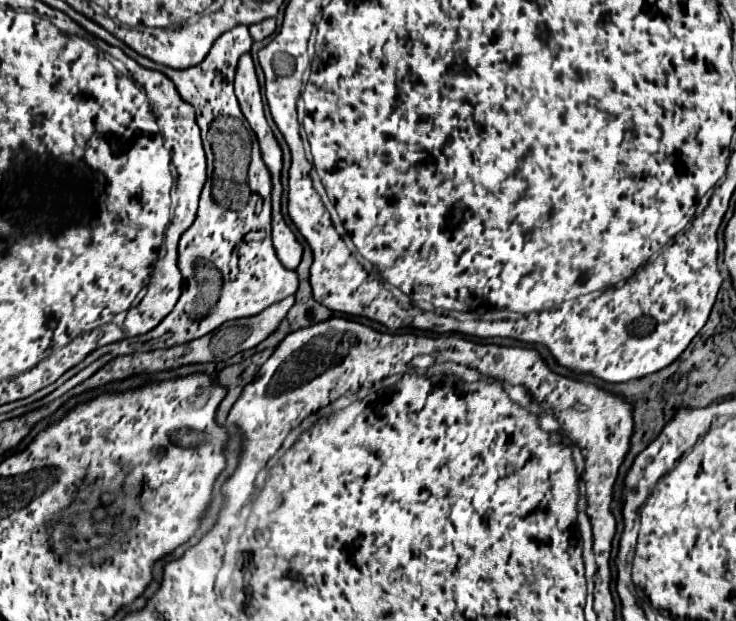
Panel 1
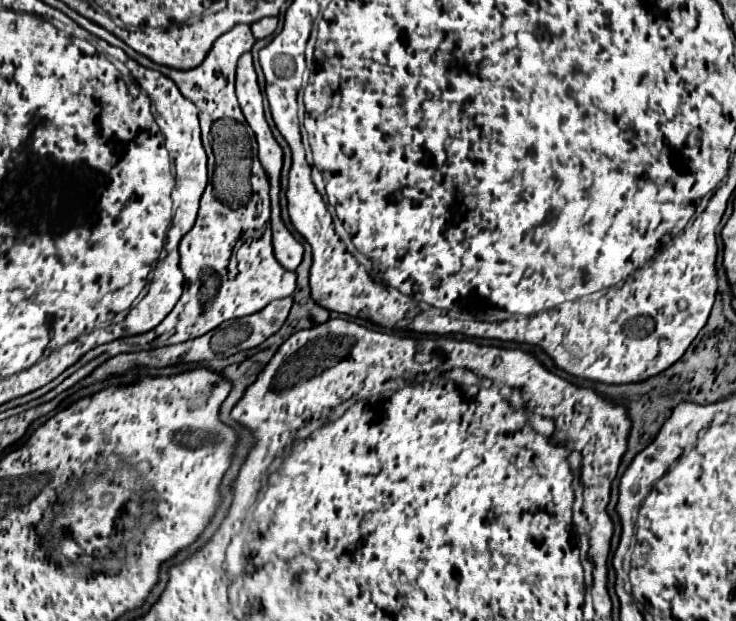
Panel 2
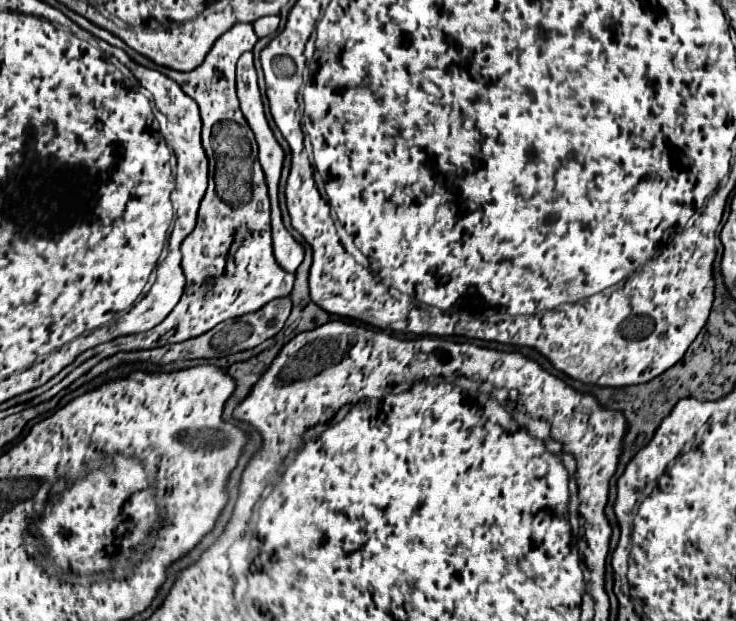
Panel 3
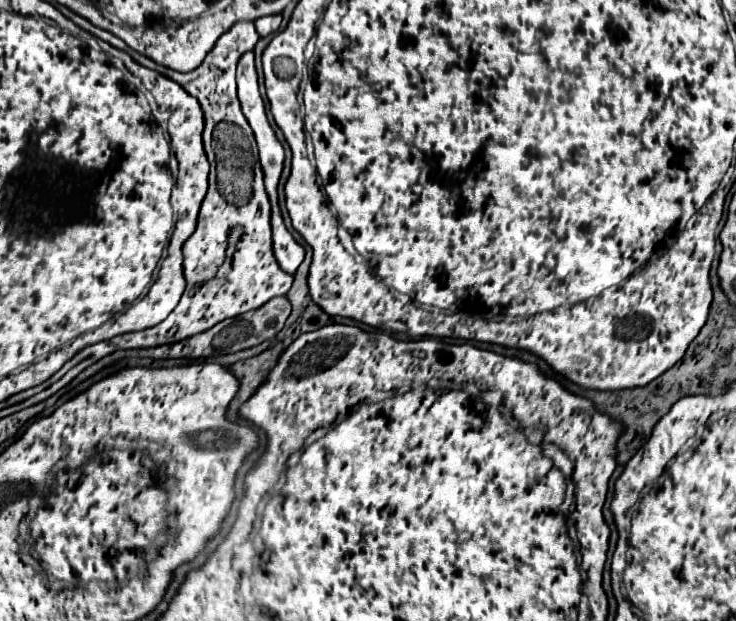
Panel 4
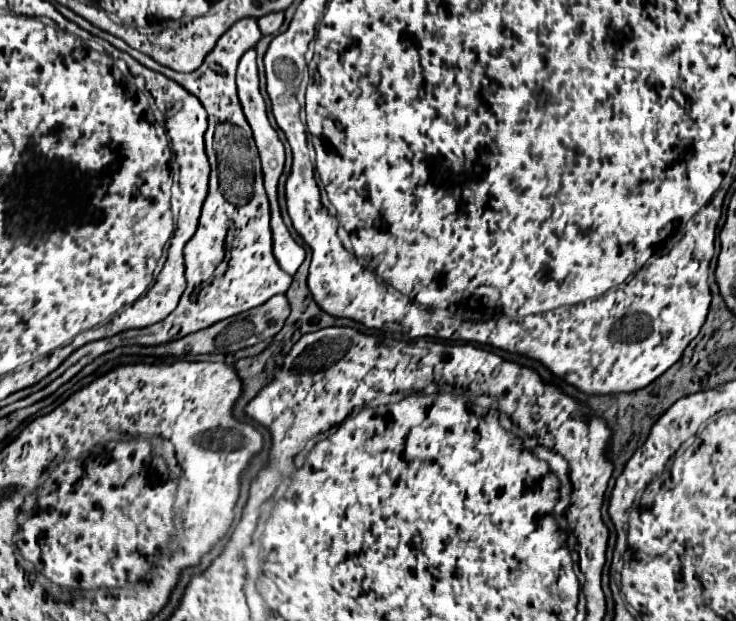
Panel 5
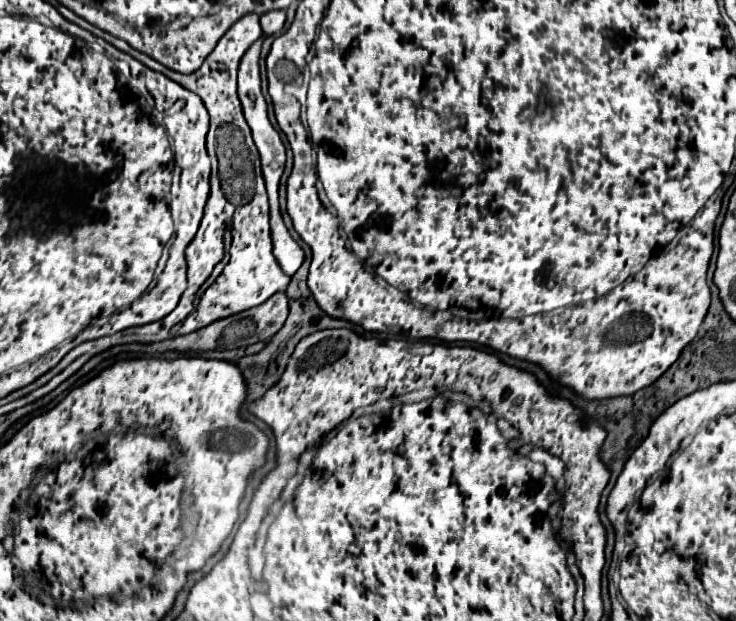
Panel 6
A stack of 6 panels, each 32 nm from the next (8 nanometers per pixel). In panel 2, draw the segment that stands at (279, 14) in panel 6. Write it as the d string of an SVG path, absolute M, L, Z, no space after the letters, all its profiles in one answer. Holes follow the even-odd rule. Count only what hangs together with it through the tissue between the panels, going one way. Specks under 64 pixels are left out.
M270 16L270 18L262 18L262 20L254 22L250 28L252 28L254 38L260 40L260 38L270 36L270 34L276 30L276 24L278 24L278 18L272 18L272 16Z

